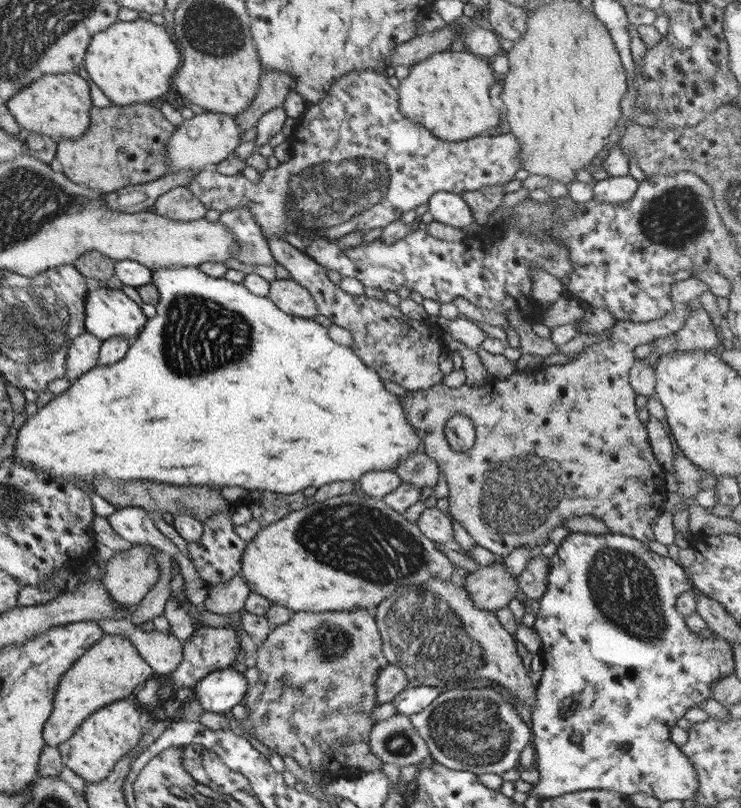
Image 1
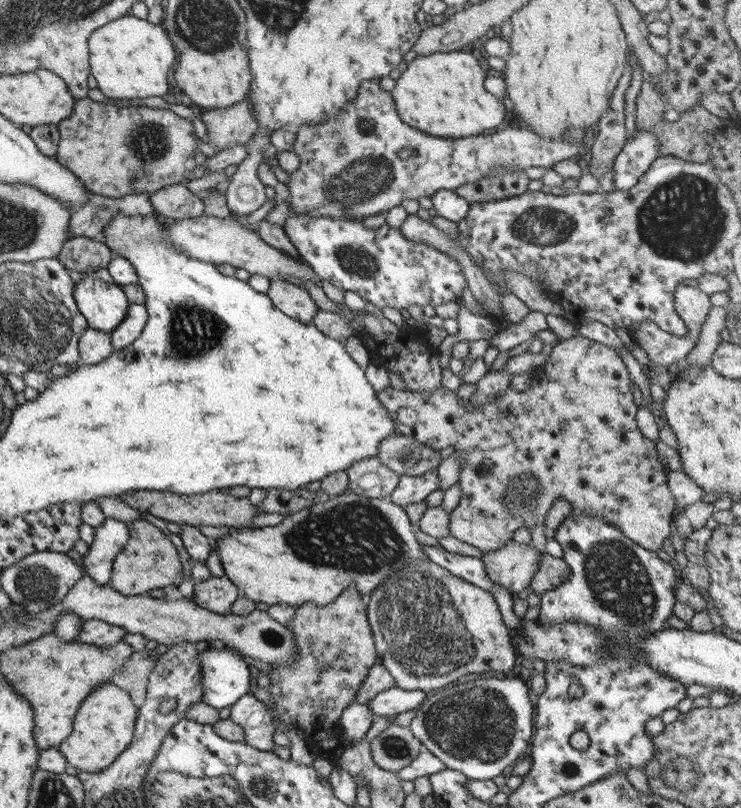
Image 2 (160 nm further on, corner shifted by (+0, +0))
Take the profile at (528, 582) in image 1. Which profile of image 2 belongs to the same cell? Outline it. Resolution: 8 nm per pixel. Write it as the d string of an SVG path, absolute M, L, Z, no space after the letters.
M543 553L537 563L537 571L533 573L528 584L530 592L541 594L553 588L557 588L569 577L569 568L561 558L553 558L547 553Z

